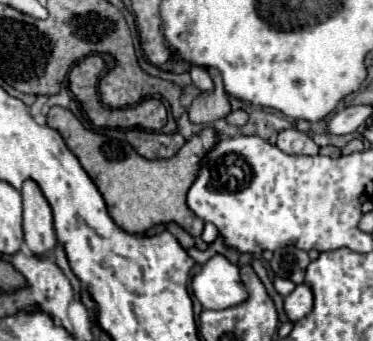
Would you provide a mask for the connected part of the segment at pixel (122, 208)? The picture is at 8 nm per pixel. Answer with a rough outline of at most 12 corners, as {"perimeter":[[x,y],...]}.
{"perimeter":[[52,106],[62,134],[130,234],[176,222],[194,238],[204,222],[186,208],[212,128],[172,158],[114,150],[68,108]]}

